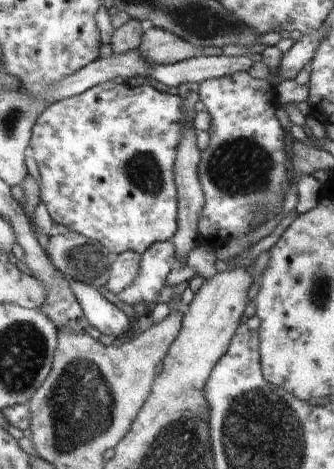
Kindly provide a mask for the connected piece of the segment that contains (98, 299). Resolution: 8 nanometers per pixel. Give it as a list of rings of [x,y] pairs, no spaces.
[[[70,281],[69,287],[76,295],[84,316],[101,333],[119,337],[126,336],[131,328],[130,317],[102,295],[100,289],[80,281]]]

